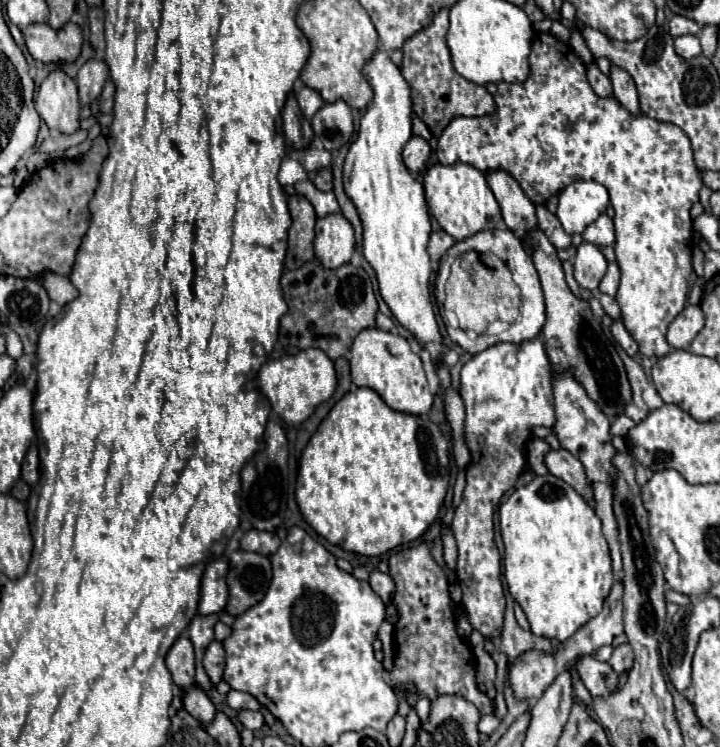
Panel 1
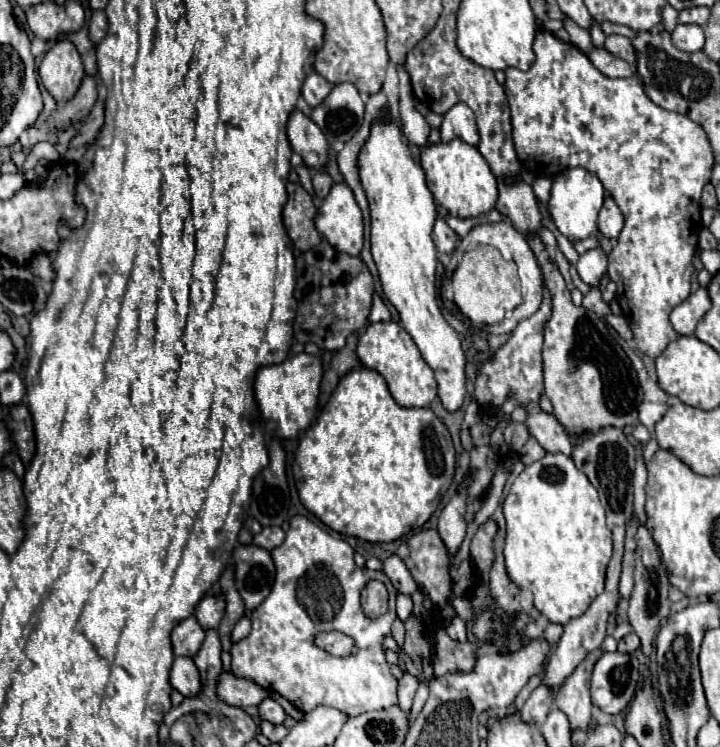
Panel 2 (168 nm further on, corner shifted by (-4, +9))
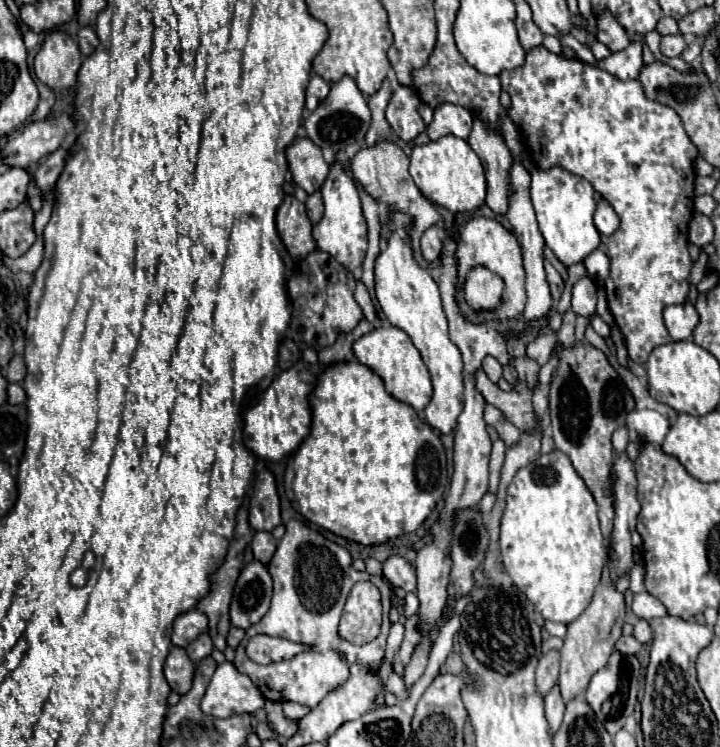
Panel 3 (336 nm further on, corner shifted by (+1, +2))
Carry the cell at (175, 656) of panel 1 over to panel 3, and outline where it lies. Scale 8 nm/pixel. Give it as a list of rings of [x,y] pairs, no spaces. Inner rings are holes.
[[[192,608],[174,620],[172,644],[186,648],[192,640],[196,640],[206,630],[208,630],[208,616],[204,612],[198,612],[196,608]]]

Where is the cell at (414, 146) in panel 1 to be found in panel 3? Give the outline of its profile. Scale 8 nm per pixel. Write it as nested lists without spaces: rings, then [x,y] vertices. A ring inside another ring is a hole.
[[[400,86],[398,90],[394,90],[386,108],[386,118],[394,134],[404,142],[412,142],[420,132],[426,130],[426,124],[418,114],[418,104],[420,100],[416,92],[412,88]]]

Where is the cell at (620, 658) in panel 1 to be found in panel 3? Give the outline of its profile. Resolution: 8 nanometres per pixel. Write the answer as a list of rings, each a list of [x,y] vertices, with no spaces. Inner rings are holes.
[[[620,636],[616,642],[616,650],[622,654],[636,654],[642,648],[642,644],[634,636]]]

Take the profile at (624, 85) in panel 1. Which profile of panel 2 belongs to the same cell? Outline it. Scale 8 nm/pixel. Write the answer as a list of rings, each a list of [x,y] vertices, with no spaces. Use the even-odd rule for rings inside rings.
[[[609,35],[605,41],[605,49],[613,53],[615,57],[627,61],[631,67],[635,67],[635,49],[627,37],[621,35]]]

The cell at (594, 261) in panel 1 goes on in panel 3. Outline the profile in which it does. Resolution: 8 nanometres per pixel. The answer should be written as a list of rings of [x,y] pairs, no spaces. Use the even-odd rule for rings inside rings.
[[[588,276],[580,278],[572,288],[572,310],[578,316],[592,316],[596,312],[596,286]]]

